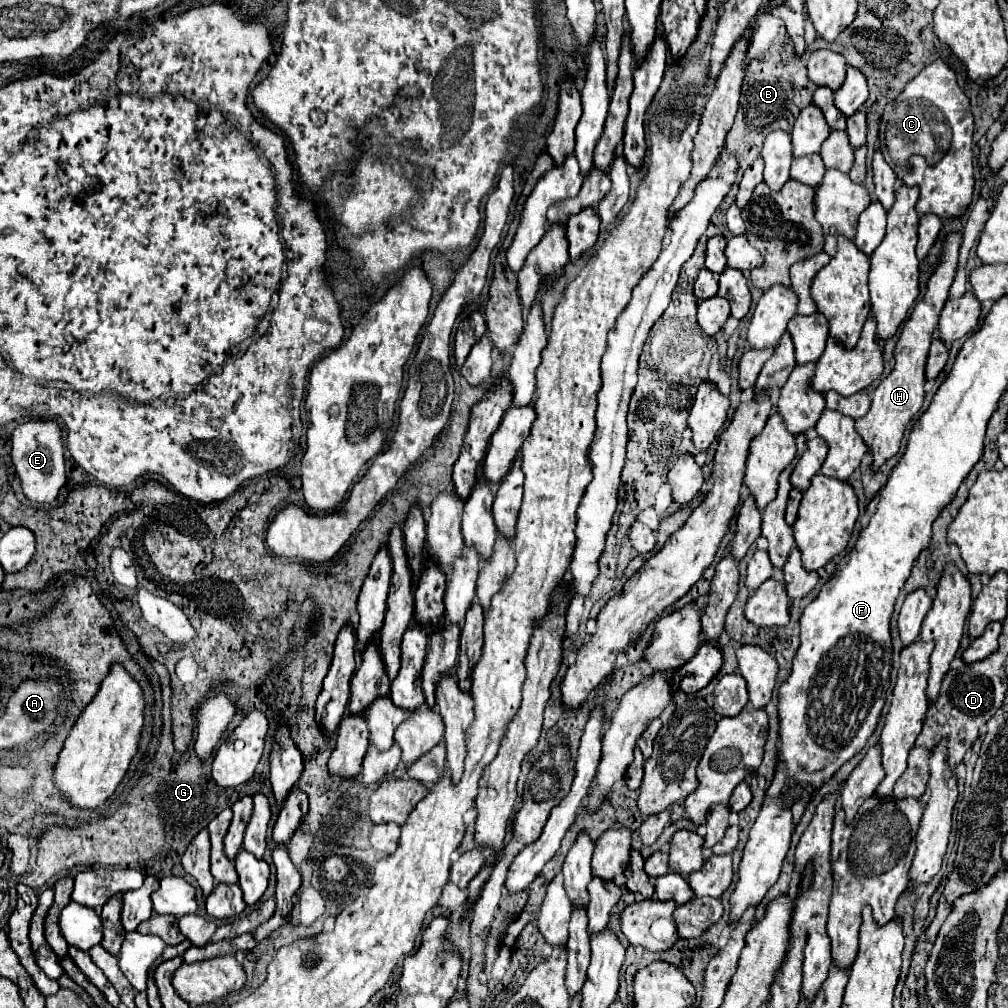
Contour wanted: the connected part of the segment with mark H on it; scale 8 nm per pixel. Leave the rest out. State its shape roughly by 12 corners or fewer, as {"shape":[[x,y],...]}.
{"shape":[[948,236],[856,432],[876,472],[924,402],[924,360],[958,268]]}

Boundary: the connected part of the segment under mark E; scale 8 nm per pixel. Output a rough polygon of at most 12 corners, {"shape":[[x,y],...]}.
{"shape":[[30,420],[12,434],[12,464],[30,502],[66,482],[62,430]]}

